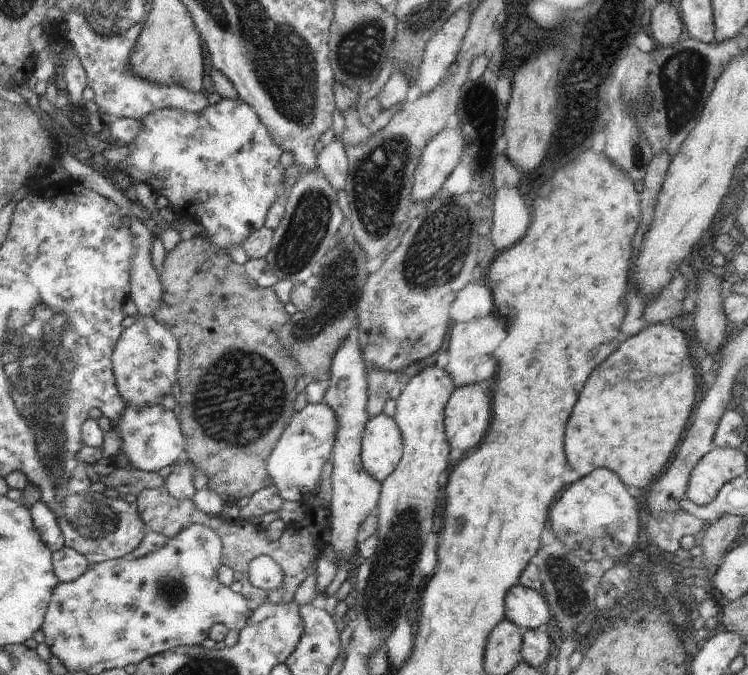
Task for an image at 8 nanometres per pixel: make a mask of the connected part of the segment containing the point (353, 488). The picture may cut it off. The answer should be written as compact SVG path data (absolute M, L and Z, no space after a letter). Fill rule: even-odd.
M348 338L344 339L332 357L329 373L323 403L334 411L337 418L335 443L330 458L333 472L331 474L332 498L329 507L331 528L329 546L338 562L344 559L348 561L356 552L358 545L356 535L366 517L376 512L382 485L362 468L361 434L365 431L369 416L367 413L367 370L360 348Z

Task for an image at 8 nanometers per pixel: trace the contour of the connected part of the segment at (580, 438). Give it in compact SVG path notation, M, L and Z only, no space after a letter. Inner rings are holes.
M669 322L645 325L632 338L622 342L616 352L594 368L570 414L564 436L568 464L582 477L597 468L610 468L627 487L644 488L650 484L677 448L700 389L690 357L688 338Z

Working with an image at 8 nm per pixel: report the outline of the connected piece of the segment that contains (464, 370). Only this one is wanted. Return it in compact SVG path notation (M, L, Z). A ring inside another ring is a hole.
M492 314L481 319L452 326L447 348L449 360L445 366L445 371L453 380L455 390L464 385L484 382L494 374L494 366L496 366L494 350L502 344L504 338L506 338L504 324L502 324L502 320L494 318Z

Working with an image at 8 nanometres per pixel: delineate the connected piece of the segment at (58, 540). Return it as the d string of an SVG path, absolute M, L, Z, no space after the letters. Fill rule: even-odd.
M37 500L29 509L34 528L46 546L52 552L64 547L65 540L58 526L56 515L47 507L47 504Z

